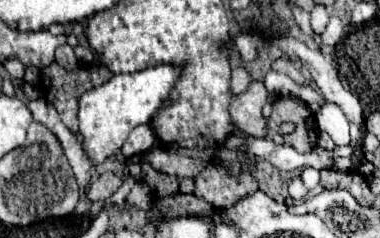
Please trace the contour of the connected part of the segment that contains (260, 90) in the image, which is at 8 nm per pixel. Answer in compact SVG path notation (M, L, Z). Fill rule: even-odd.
M253 80L249 88L235 96L233 102L229 104L229 114L231 122L245 134L263 138L265 136L265 126L267 120L261 114L263 104L267 102L267 90L261 80Z

